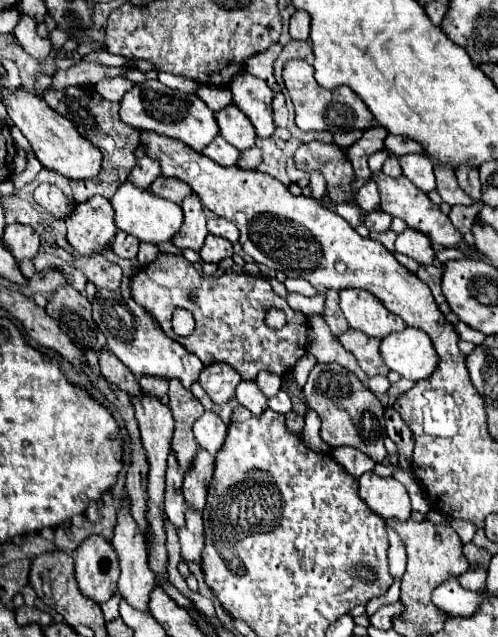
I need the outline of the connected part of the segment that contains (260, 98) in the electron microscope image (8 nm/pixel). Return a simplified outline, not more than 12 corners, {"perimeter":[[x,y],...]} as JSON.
{"perimeter":[[242,70],[228,88],[258,138],[274,132],[274,92]]}

